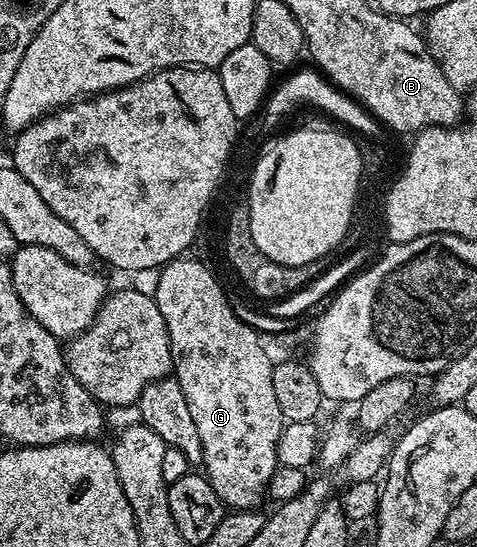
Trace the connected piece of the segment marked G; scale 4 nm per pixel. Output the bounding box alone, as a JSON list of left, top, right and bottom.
[155,258,287,510]

